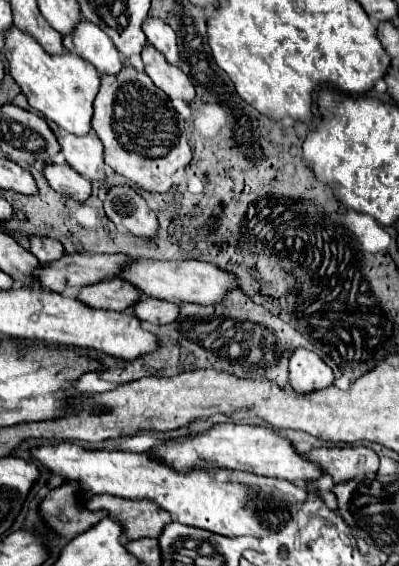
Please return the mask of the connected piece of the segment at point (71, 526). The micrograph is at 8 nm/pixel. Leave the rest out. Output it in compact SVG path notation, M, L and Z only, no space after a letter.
M73 480L59 488L53 488L47 494L47 498L41 502L41 516L61 538L71 540L93 528L99 520L109 516L109 512L87 510L83 506L83 494L79 490L79 484Z

